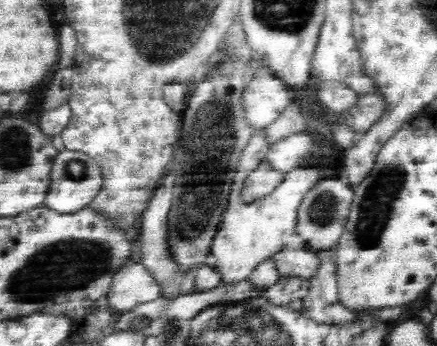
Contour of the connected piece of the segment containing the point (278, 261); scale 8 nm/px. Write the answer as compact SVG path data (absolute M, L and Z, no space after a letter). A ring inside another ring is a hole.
M298 245L284 247L270 258L280 277L309 279L314 276L316 258Z

